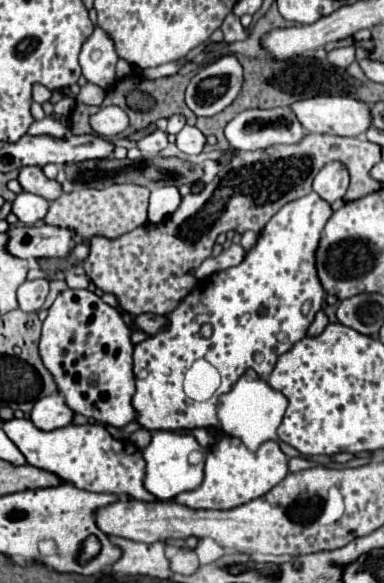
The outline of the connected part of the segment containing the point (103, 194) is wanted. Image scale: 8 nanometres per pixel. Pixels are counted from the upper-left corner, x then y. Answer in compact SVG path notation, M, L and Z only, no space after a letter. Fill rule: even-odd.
M113 184L103 190L81 188L71 194L61 194L57 200L53 200L45 216L45 224L65 226L77 234L77 240L91 240L93 236L119 238L121 234L147 224L147 204L149 190L137 184Z

